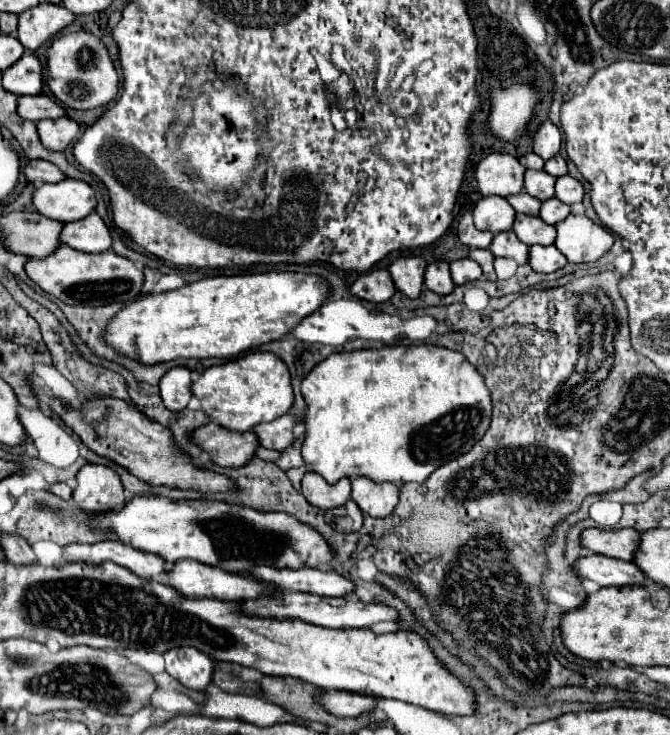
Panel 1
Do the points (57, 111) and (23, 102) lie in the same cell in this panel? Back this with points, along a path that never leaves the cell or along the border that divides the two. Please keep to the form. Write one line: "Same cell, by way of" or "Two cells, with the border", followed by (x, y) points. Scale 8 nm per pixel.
Same cell, by way of (43, 114)

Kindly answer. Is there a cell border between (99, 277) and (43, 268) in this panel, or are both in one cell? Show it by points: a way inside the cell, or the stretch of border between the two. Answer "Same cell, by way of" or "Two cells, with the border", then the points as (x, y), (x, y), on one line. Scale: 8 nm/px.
Same cell, by way of (46, 278)

